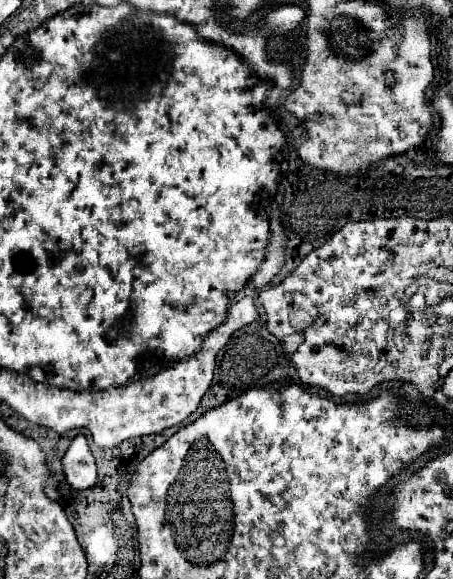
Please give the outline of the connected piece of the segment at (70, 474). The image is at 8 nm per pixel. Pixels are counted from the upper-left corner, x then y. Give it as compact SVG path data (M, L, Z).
M83 434L73 438L61 464L63 464L63 474L73 490L85 490L95 484L95 478L97 478L95 458Z

